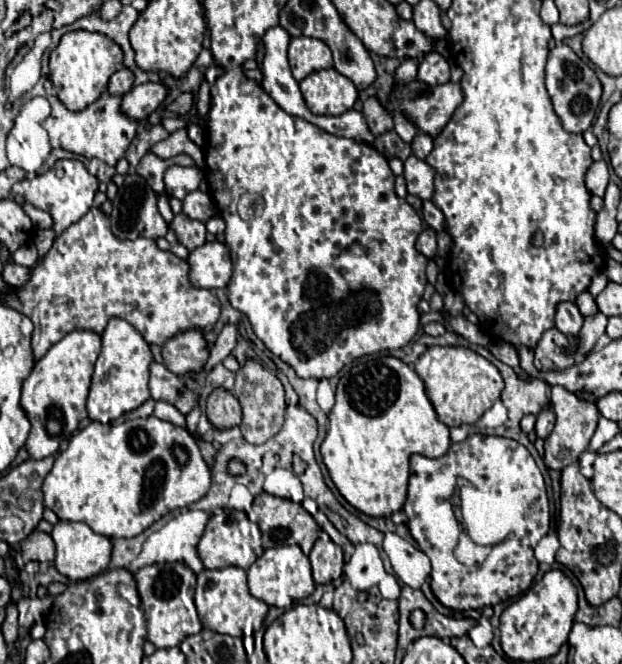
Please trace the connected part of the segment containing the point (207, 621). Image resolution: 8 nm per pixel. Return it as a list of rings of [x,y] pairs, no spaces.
[[[226,567],[226,569],[216,569],[216,571],[210,571],[210,569],[204,569],[200,575],[198,575],[198,585],[196,585],[196,595],[194,595],[194,603],[196,603],[196,609],[198,609],[198,617],[200,617],[200,621],[202,621],[202,625],[204,627],[210,627],[212,631],[218,631],[218,633],[224,633],[224,635],[232,635],[232,637],[238,637],[240,639],[245,640],[249,637],[248,635],[254,635],[254,629],[256,627],[262,627],[263,621],[268,613],[268,605],[264,603],[264,601],[260,601],[260,599],[254,599],[252,595],[250,595],[250,591],[248,591],[248,585],[246,585],[246,571],[244,569],[240,569],[240,567]]]

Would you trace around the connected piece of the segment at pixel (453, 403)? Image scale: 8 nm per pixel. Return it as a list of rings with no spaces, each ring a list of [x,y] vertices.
[[[428,347],[416,363],[416,373],[424,381],[426,395],[438,419],[448,427],[462,423],[474,425],[482,413],[500,399],[504,389],[504,381],[498,369],[468,347]]]

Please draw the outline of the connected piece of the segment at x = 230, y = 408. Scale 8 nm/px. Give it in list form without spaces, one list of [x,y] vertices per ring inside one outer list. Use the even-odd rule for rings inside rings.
[[[218,387],[208,395],[206,415],[210,423],[218,429],[234,427],[234,425],[240,425],[242,421],[242,409],[240,409],[238,399],[224,387]]]

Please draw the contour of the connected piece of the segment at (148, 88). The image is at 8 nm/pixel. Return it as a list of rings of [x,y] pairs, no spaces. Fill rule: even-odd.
[[[144,83],[138,87],[132,87],[126,95],[122,95],[122,113],[130,119],[144,119],[150,113],[154,113],[164,97],[168,95],[168,89],[162,83]]]

